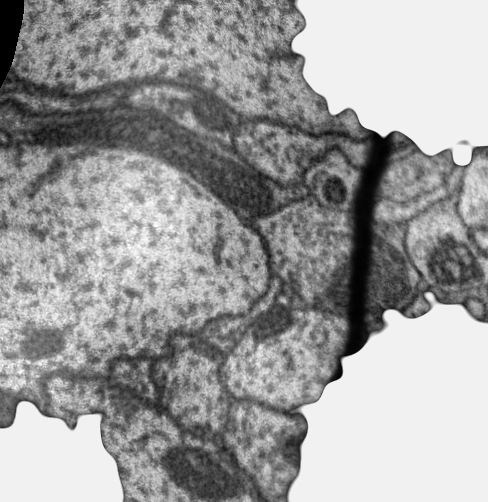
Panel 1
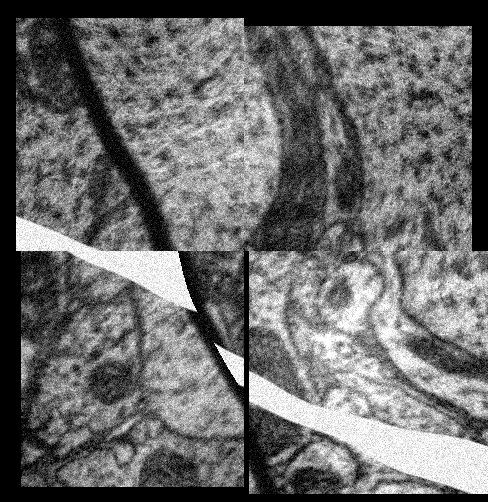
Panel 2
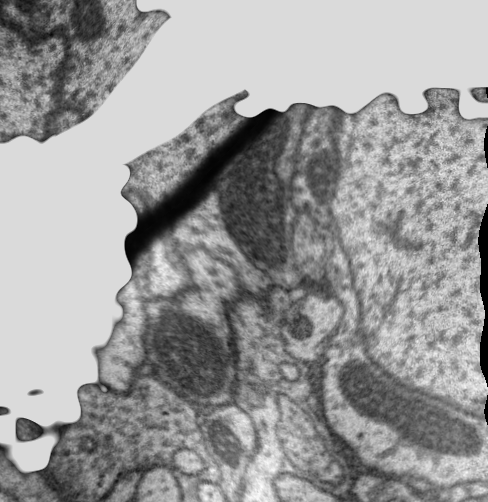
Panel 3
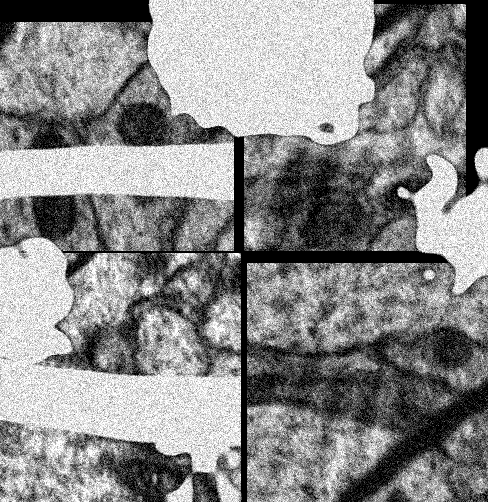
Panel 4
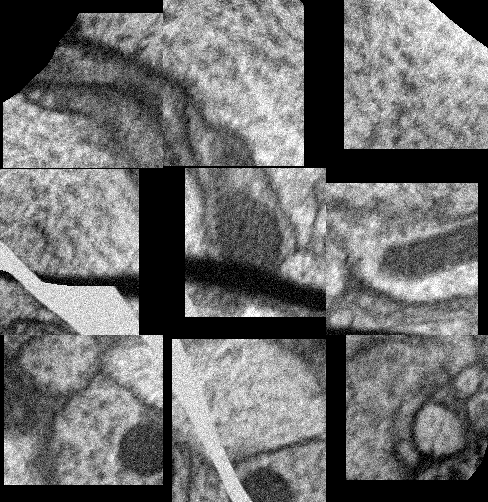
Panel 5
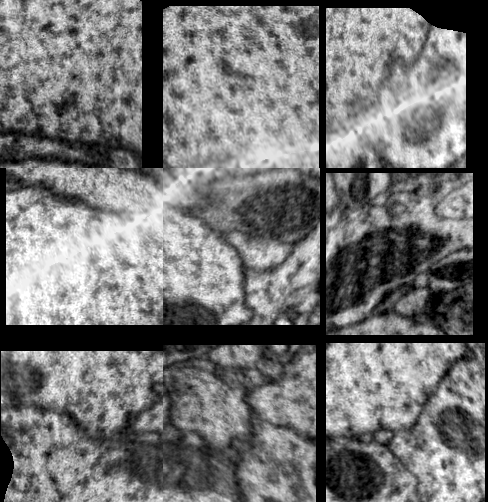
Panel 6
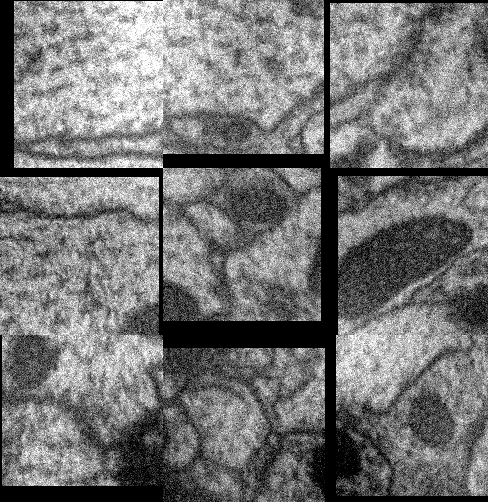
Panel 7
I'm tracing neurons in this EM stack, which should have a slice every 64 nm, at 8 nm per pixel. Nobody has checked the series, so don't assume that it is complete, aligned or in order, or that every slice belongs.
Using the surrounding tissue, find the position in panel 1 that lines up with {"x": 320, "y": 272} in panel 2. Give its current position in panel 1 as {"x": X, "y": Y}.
{"x": 307, "y": 198}

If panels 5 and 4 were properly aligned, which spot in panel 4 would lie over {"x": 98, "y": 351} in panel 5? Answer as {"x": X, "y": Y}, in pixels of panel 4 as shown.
{"x": 198, "y": 328}

